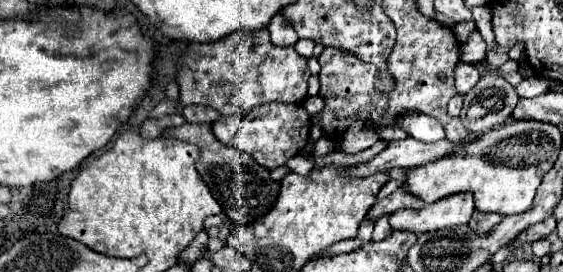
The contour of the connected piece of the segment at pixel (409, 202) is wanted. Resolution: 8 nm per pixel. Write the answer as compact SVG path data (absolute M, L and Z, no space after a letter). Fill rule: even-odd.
M396 190L394 194L390 194L384 200L378 200L372 210L366 214L368 220L376 222L378 218L392 214L396 210L420 210L424 206L424 202L420 202L420 198L412 198L412 194L404 194L404 190Z

